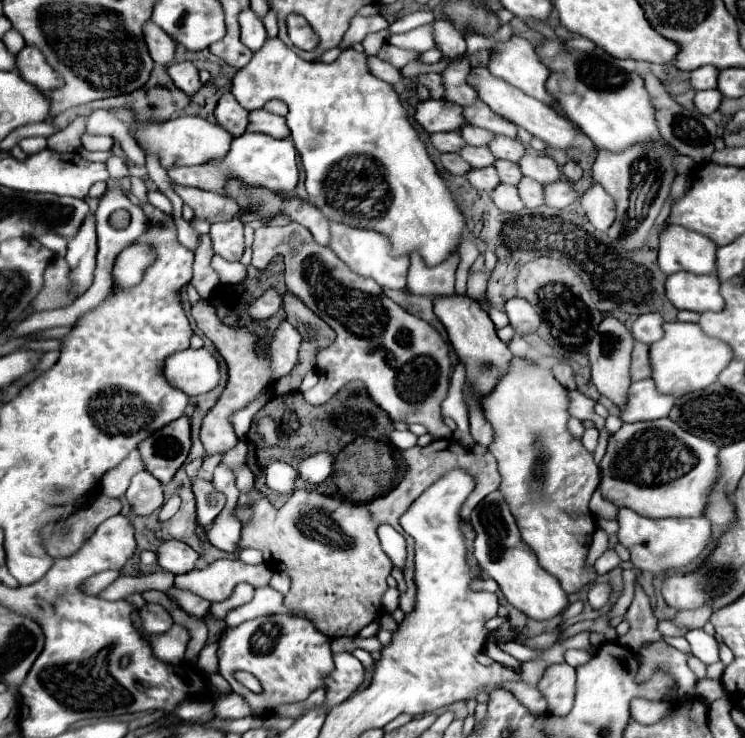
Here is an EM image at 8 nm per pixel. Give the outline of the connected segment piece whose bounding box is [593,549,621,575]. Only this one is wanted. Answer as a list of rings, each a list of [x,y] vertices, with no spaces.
[[[607,549],[597,561],[595,561],[595,571],[599,573],[599,575],[603,575],[603,573],[607,573],[607,571],[611,571],[611,569],[615,569],[617,565],[621,563],[621,559],[617,557],[617,553],[613,551],[613,549]]]

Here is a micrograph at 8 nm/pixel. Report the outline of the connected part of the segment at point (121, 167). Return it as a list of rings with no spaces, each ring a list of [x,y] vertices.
[[[109,157],[107,161],[105,161],[105,165],[107,165],[107,171],[109,171],[109,175],[111,175],[111,179],[113,181],[117,181],[117,179],[121,179],[121,177],[125,177],[127,175],[127,165],[123,163],[123,159],[119,159],[119,157]]]

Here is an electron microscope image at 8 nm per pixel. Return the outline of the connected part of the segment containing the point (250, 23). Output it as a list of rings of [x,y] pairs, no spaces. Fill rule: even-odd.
[[[245,9],[239,15],[239,23],[241,23],[241,43],[247,49],[251,49],[253,53],[259,51],[259,47],[263,47],[263,43],[267,39],[267,33],[265,33],[263,23],[253,15],[251,9]]]

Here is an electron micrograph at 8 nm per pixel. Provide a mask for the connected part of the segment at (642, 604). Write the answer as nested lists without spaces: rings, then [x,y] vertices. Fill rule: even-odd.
[[[635,585],[635,597],[633,597],[631,607],[625,613],[625,619],[629,621],[631,629],[627,631],[627,635],[619,637],[617,643],[621,643],[621,645],[625,645],[625,647],[629,647],[633,651],[637,651],[637,649],[641,649],[643,643],[661,641],[663,639],[661,631],[657,629],[657,617],[653,615],[649,599],[641,591],[639,585]]]

